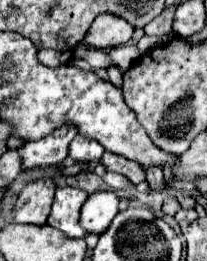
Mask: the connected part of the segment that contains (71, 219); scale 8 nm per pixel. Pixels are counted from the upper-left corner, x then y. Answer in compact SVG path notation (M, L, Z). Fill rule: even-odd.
M60 187L54 197L54 205L48 217L48 225L54 229L60 229L70 239L82 239L84 227L78 225L80 221L80 209L84 201L88 199L88 193L76 187Z

